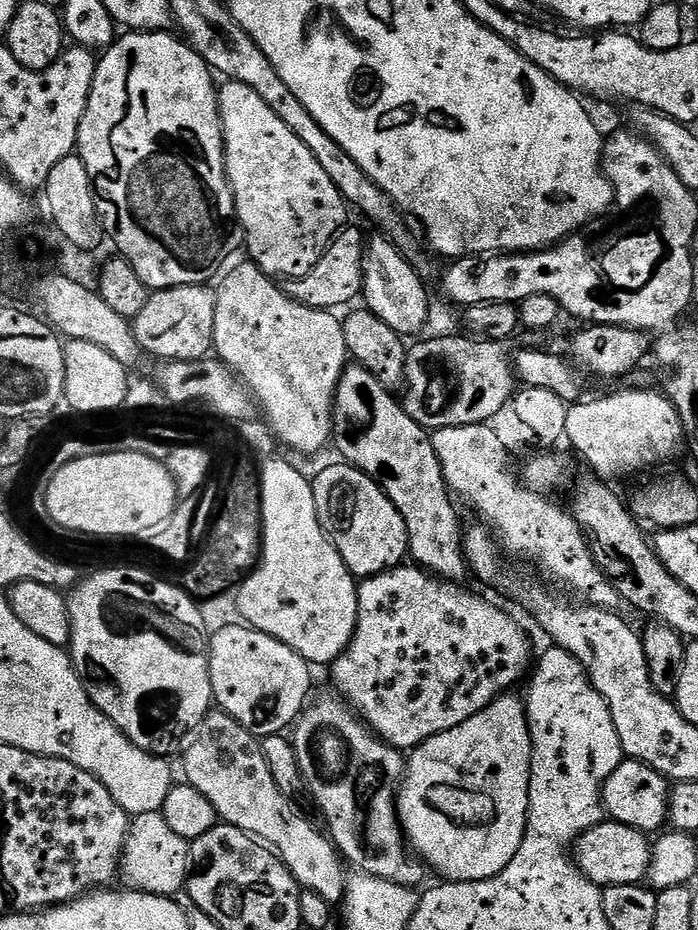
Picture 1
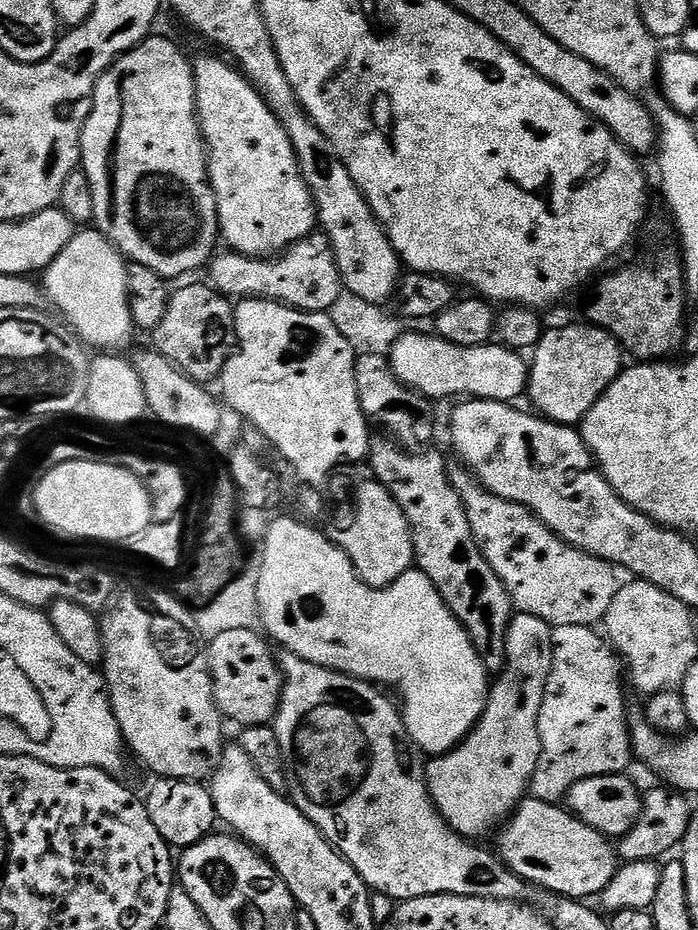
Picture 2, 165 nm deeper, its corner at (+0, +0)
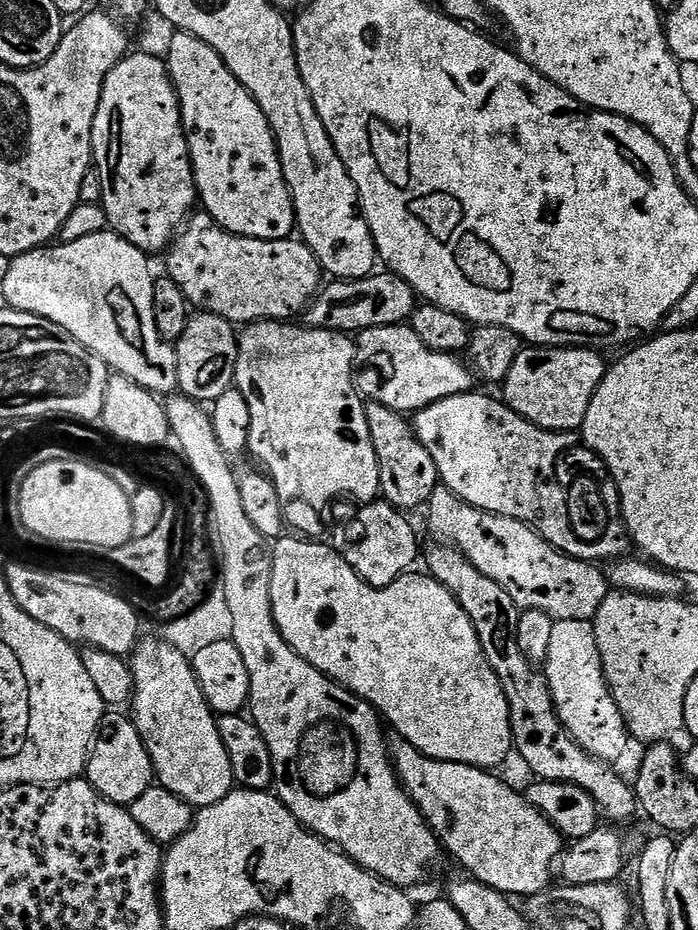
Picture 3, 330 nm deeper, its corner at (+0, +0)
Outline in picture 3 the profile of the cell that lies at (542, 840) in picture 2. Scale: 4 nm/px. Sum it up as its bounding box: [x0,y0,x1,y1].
[390,735,562,898]

